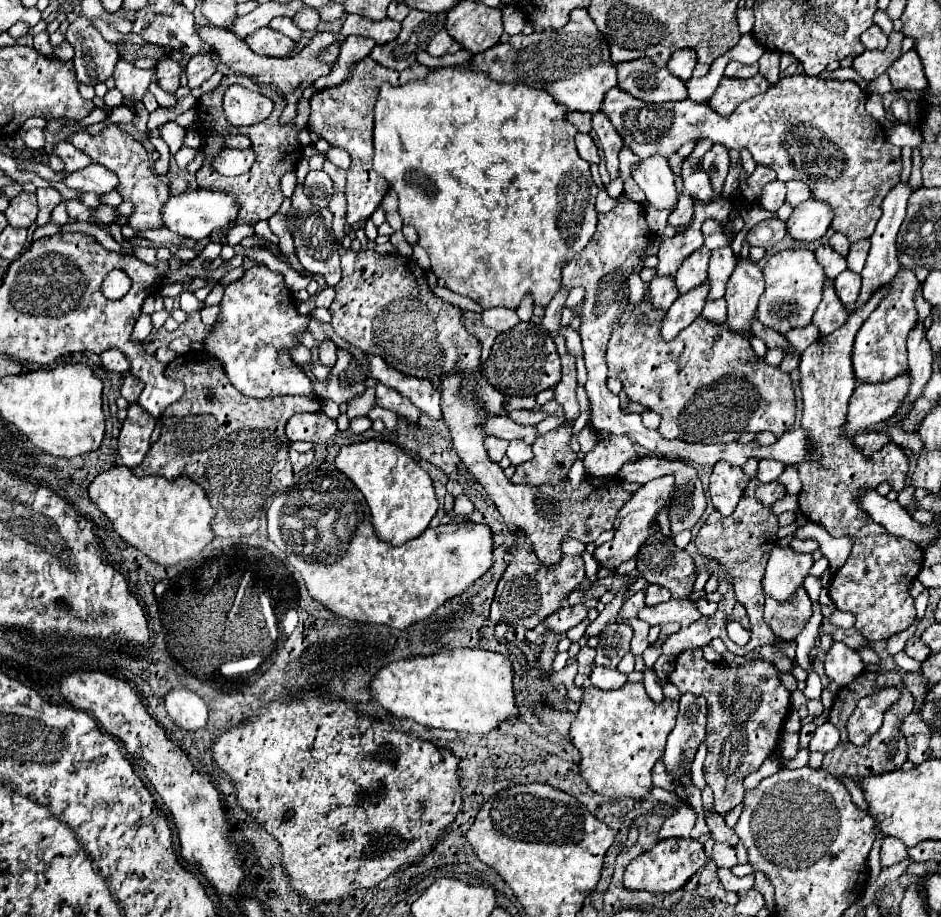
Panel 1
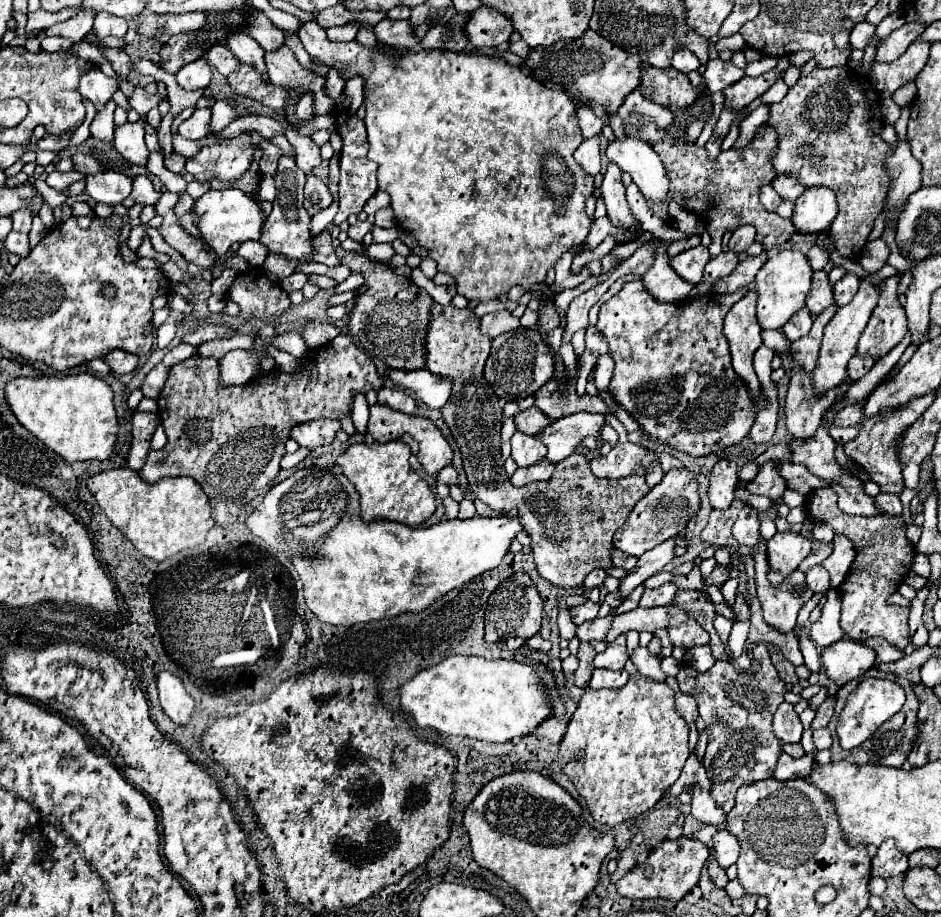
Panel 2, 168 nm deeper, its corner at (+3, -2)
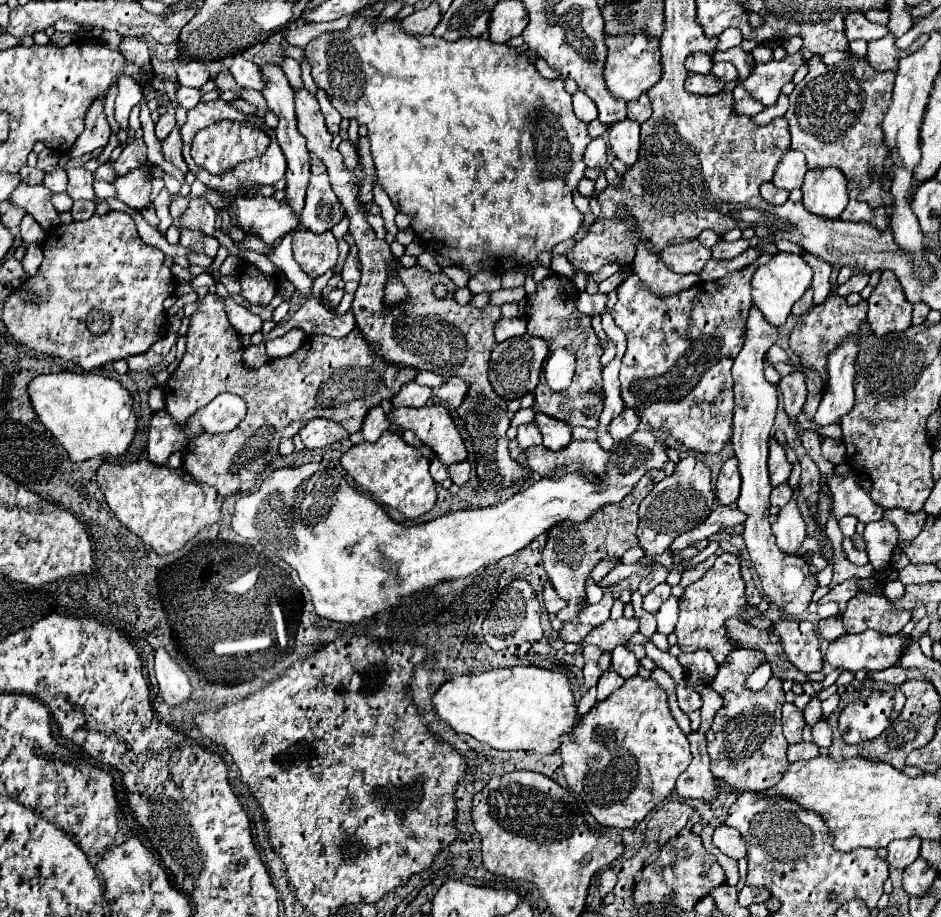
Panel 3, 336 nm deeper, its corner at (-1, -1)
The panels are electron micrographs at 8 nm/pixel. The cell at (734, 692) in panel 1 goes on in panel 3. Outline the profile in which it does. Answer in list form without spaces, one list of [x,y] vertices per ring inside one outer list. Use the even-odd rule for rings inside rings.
[[[733,650],[729,654],[729,658],[719,666],[717,676],[707,684],[707,688],[715,690],[721,698],[725,698],[725,704],[717,710],[715,718],[713,718],[713,726],[707,732],[707,744],[709,744],[709,756],[711,756],[711,772],[717,780],[721,780],[721,790],[735,790],[735,792],[743,792],[743,790],[767,790],[773,788],[783,772],[789,770],[789,760],[787,760],[787,740],[783,736],[781,730],[781,706],[785,704],[785,692],[781,688],[781,680],[771,678],[767,682],[767,686],[759,692],[753,692],[745,686],[745,680],[749,678],[749,674],[753,674],[761,664],[765,664],[765,652],[763,650]]]

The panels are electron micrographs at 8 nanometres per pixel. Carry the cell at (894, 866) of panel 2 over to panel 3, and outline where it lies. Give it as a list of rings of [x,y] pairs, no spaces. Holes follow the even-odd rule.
[[[907,838],[907,840],[893,840],[887,846],[887,862],[893,868],[907,868],[909,864],[913,864],[919,856],[919,846],[921,840],[915,838]]]

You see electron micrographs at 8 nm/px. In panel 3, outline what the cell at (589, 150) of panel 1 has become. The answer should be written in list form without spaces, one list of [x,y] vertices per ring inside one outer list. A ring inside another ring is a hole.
[[[593,138],[589,142],[589,146],[585,148],[583,162],[587,164],[587,168],[603,168],[605,166],[605,150],[607,150],[607,146],[605,146],[603,138]]]

